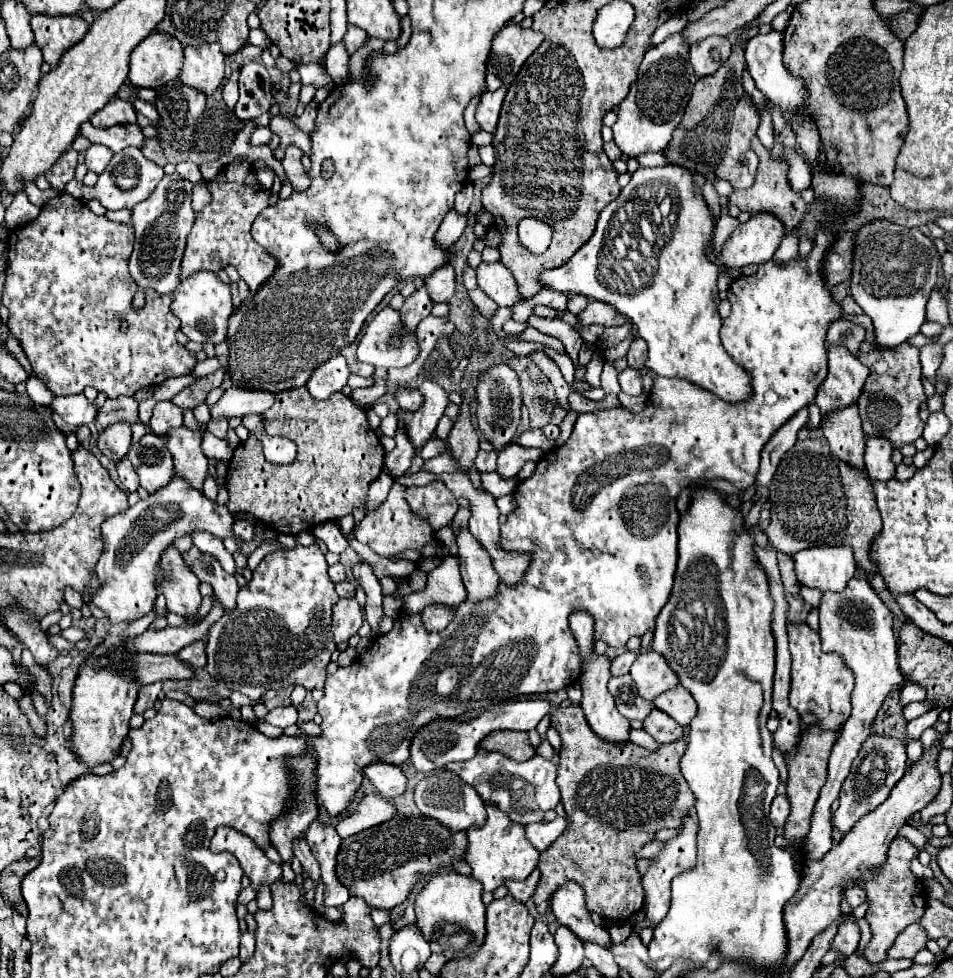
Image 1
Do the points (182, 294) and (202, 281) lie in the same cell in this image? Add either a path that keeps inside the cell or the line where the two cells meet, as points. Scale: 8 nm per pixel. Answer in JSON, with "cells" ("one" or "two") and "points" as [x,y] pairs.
{"cells":"one","points":[[184,299]]}

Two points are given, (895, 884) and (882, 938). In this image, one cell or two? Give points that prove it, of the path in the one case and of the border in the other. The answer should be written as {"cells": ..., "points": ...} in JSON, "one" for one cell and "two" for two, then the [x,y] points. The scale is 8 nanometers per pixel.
{"cells":"one","points":[[884,931]]}

